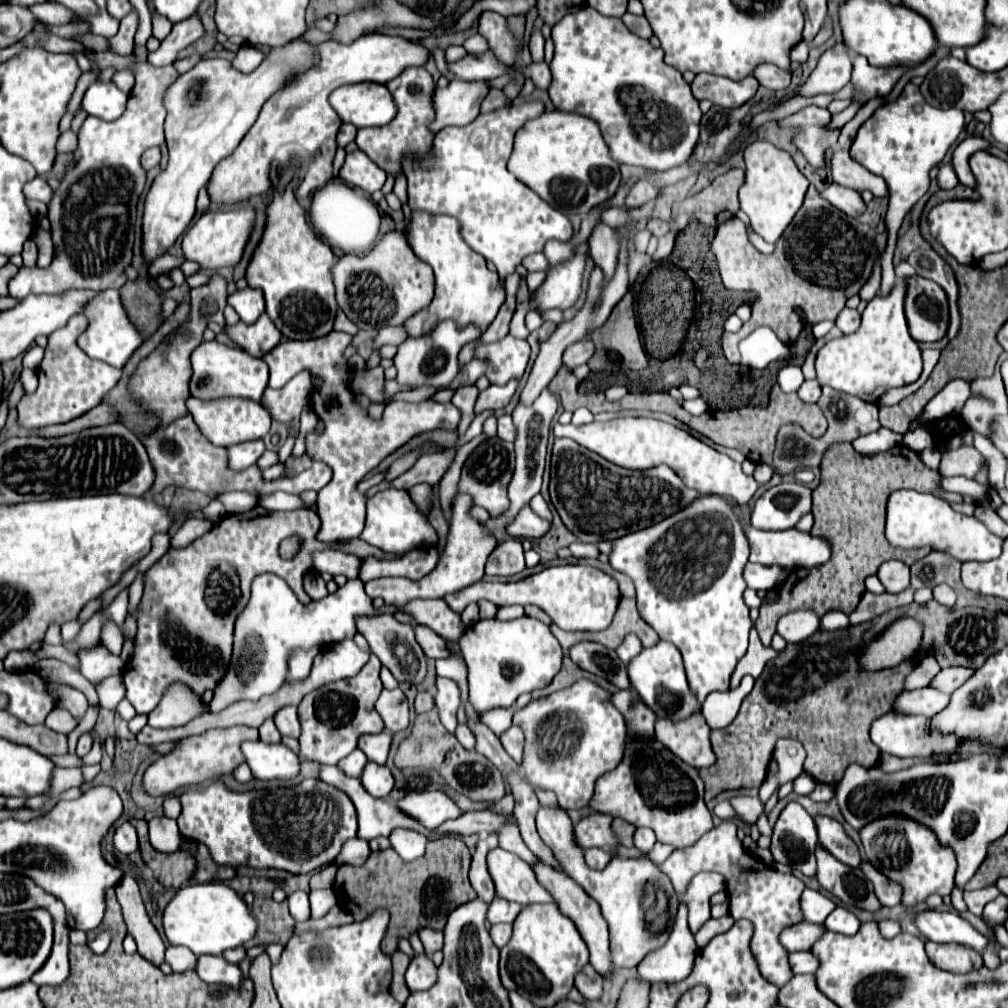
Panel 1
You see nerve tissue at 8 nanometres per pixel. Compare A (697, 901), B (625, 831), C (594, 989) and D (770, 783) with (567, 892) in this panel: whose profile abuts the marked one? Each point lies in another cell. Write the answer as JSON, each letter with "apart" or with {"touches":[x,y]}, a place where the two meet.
{"A":"apart","B":"apart","C":{"touches":[595,970]},"D":"apart"}

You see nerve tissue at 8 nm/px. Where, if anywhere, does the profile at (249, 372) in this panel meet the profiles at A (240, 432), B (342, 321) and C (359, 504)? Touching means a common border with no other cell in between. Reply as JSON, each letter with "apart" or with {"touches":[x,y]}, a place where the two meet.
{"A":{"touches":[224,397]},"B":"apart","C":{"touches":[267,370]}}

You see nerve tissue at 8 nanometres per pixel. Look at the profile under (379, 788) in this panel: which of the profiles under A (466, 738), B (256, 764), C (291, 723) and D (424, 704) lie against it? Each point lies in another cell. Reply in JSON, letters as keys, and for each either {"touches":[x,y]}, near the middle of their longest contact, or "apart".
{"A":"apart","B":"apart","C":"apart","D":"apart"}

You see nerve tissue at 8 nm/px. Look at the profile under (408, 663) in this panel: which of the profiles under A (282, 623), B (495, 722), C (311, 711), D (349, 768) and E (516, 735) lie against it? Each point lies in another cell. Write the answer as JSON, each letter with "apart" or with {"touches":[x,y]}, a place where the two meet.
{"A":{"touches":[371,616]},"B":"apart","C":{"touches":[378,658]},"D":"apart","E":"apart"}

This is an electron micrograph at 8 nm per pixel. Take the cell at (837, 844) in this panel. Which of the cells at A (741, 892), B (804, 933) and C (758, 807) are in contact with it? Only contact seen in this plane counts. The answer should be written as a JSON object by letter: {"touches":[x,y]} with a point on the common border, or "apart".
{"A":"apart","B":"apart","C":"apart"}

